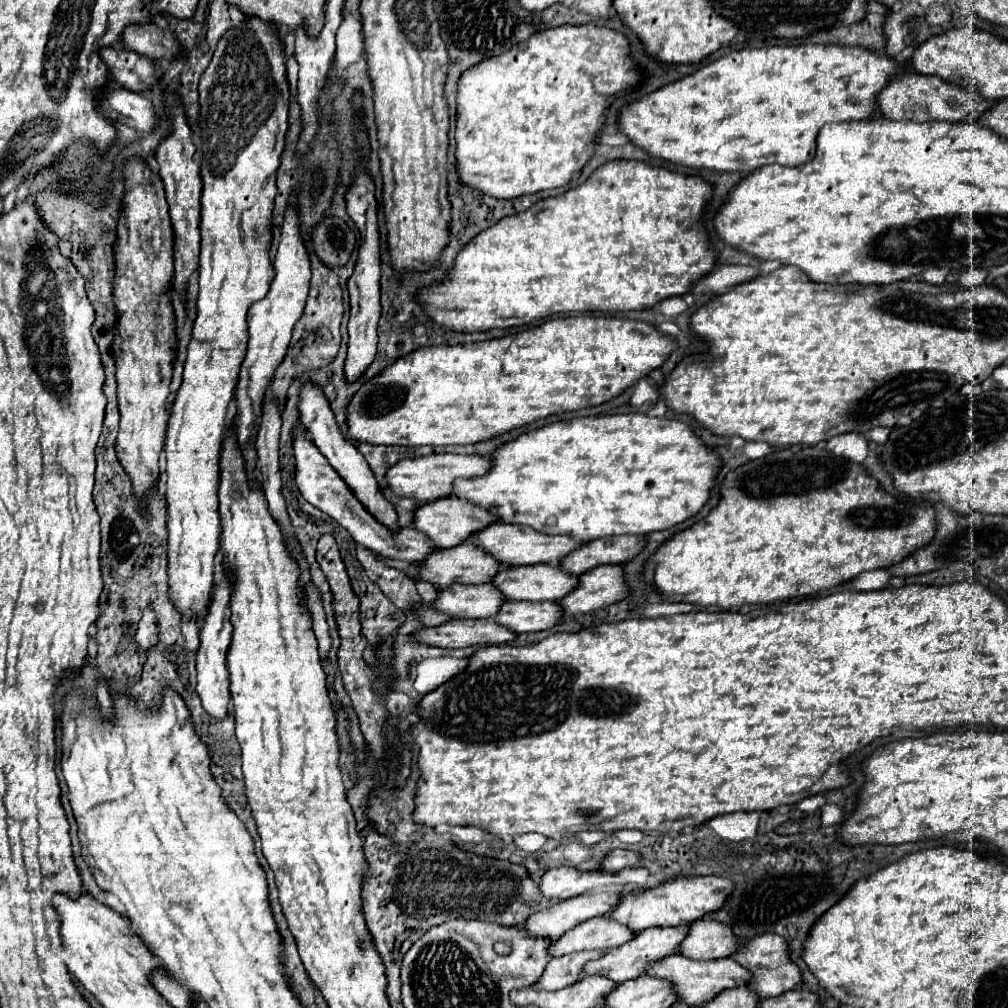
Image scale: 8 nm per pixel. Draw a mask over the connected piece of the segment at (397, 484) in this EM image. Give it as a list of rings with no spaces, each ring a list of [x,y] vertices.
[[[439,453],[439,455],[425,455],[417,459],[403,459],[395,467],[387,471],[389,487],[399,497],[411,497],[421,503],[429,503],[441,497],[453,495],[453,483],[455,479],[475,479],[485,475],[485,471],[491,469],[489,457],[479,455],[453,455],[453,453]]]

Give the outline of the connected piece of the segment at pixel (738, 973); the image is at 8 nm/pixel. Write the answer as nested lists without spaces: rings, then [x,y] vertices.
[[[671,955],[667,959],[651,963],[647,967],[647,975],[669,979],[675,985],[675,993],[677,993],[679,1001],[685,1001],[687,1005],[693,1005],[693,1007],[695,1005],[699,1007],[699,1005],[715,999],[715,995],[719,995],[723,989],[747,985],[747,971],[743,971],[743,967],[739,967],[739,963],[735,963],[735,959],[695,961],[695,959],[687,959],[683,955]]]

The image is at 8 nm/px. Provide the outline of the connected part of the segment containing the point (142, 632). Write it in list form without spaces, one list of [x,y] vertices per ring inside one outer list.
[[[147,607],[147,611],[143,613],[143,619],[139,623],[139,629],[137,629],[137,635],[135,635],[137,643],[143,647],[143,649],[151,649],[155,647],[155,643],[159,641],[159,625],[157,625],[157,615],[151,607]]]

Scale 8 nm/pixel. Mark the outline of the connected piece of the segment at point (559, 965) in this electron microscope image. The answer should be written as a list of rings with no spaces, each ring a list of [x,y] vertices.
[[[579,951],[563,957],[553,957],[543,973],[543,977],[533,985],[543,991],[557,991],[577,983],[583,977],[583,967],[587,961],[601,959],[607,951]]]

